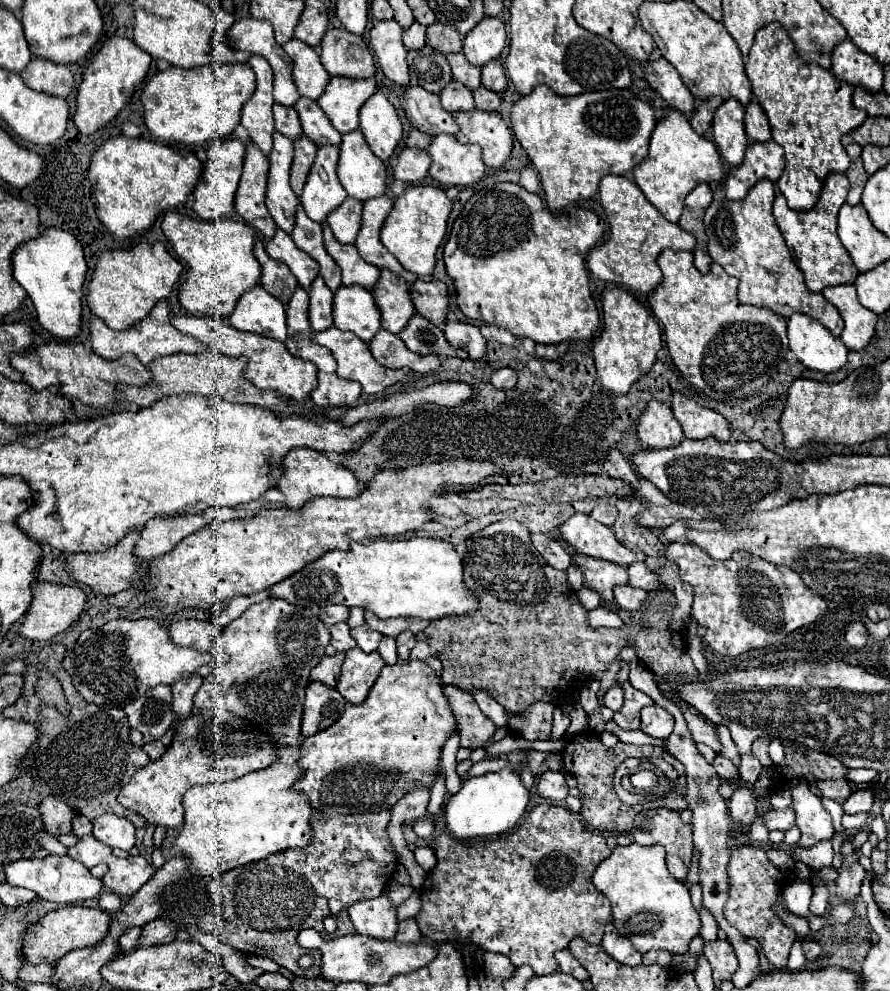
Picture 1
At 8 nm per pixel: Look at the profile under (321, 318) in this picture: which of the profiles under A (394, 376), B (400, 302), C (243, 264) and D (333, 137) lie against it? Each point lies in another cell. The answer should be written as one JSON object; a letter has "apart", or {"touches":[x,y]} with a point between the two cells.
{"A":{"touches":[323,330]},"B":"apart","C":"apart","D":"apart"}

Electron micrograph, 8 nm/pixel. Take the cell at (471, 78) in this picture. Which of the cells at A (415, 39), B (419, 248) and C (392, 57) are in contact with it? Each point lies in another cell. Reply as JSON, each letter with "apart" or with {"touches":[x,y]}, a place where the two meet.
{"A":"apart","B":"apart","C":"apart"}

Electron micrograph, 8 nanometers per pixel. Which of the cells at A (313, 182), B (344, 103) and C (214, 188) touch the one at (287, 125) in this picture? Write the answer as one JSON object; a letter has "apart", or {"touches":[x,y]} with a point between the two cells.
{"A":"apart","B":"apart","C":"apart"}

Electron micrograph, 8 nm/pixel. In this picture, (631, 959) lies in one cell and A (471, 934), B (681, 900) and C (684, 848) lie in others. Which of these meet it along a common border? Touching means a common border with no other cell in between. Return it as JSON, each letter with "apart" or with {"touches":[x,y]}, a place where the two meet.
{"A":{"touches":[604,932]},"B":{"touches":[626,938]},"C":"apart"}

